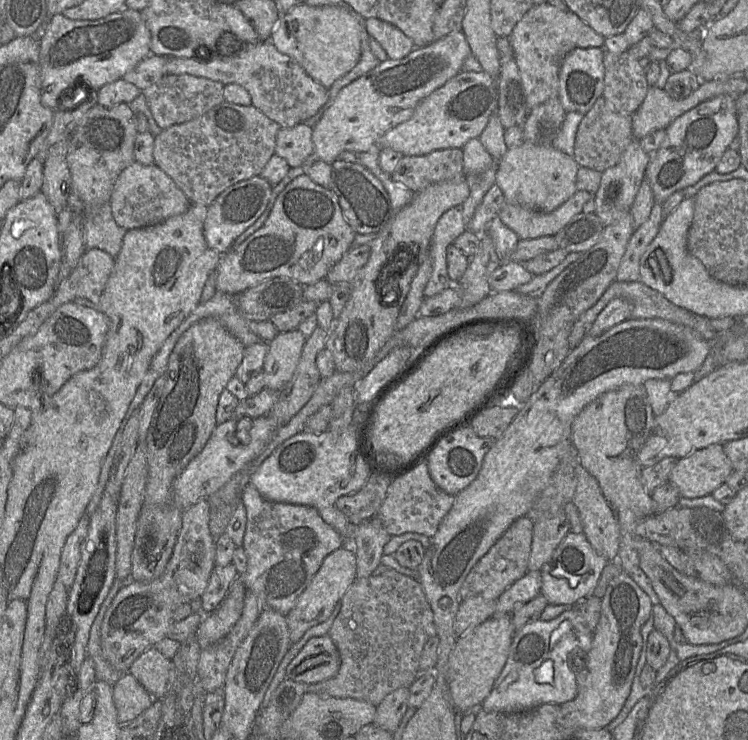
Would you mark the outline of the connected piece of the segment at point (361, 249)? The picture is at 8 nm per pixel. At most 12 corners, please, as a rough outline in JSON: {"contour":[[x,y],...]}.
{"contour":[[369,244],[351,247],[329,270],[331,284],[351,283],[367,263]]}

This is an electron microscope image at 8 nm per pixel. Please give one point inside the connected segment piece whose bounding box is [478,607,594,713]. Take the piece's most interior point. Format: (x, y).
(541, 668)

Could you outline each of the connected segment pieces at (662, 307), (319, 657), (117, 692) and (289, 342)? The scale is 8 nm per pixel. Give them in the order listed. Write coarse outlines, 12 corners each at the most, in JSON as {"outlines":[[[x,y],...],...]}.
{"outlines":[[[640,281],[608,286],[579,316],[586,330],[614,298],[632,304],[629,319],[662,318],[690,327],[707,341],[711,318],[674,305]],[[329,634],[307,641],[286,679],[307,685],[334,677],[340,654]],[[129,672],[113,685],[119,723],[149,708],[153,696]],[[297,328],[268,343],[266,388],[291,380],[306,339]]]}

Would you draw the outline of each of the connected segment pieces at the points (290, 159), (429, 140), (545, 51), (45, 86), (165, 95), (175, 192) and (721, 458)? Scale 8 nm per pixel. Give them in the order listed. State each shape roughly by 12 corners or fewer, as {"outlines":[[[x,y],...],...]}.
{"outlines":[[[280,128],[275,154],[290,168],[304,166],[314,152],[313,128]],[[461,71],[377,147],[460,148],[498,105],[498,80]],[[533,6],[509,35],[528,111],[558,95],[575,48],[604,37],[570,11]],[[140,11],[55,14],[40,38],[41,103],[99,90],[151,54]],[[166,74],[142,90],[161,129],[224,102],[224,84]],[[134,161],[108,204],[129,230],[192,203],[156,164]],[[722,444],[678,459],[669,481],[685,498],[711,495],[732,473]]]}

